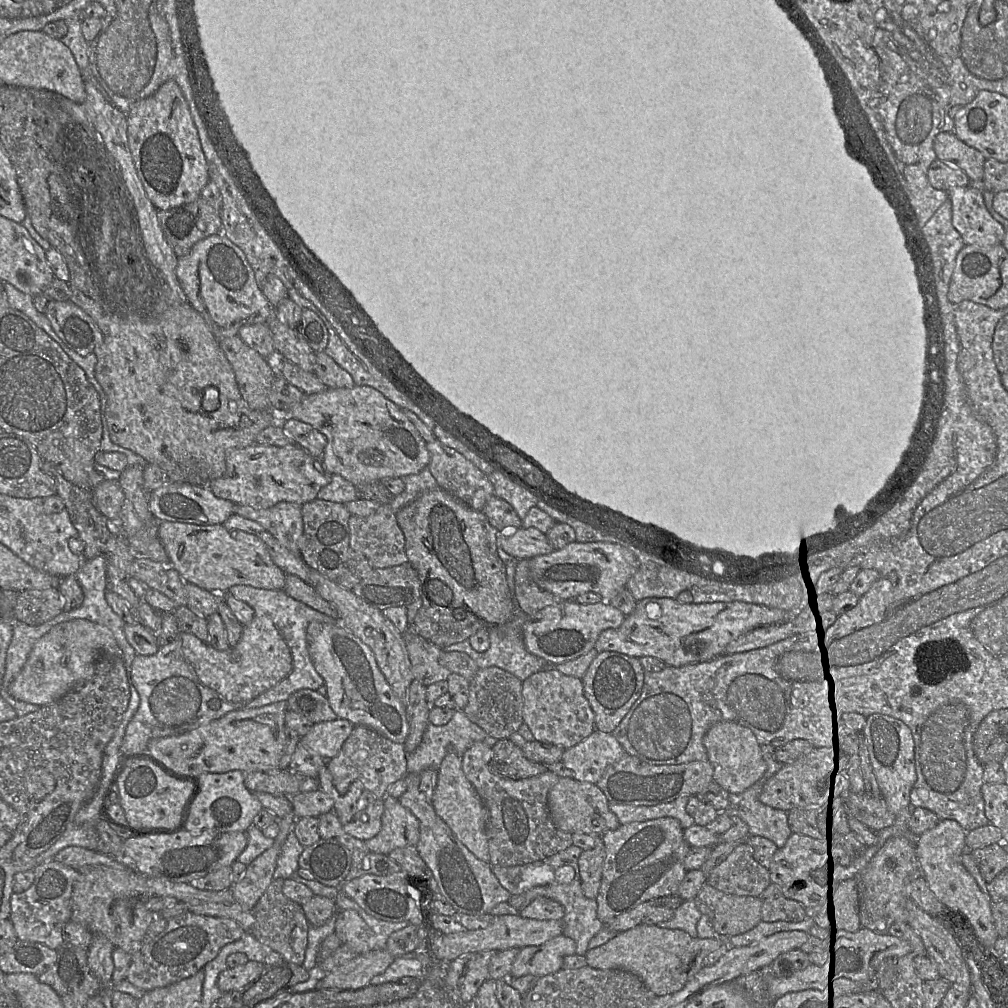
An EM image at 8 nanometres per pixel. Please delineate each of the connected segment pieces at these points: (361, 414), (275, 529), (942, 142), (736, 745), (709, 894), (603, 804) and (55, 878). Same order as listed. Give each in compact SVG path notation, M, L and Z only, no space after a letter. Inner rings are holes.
M369 386L333 389L303 396L301 402L287 415L309 424L326 438L323 451L325 470L332 475L340 475L353 485L361 485L386 478L401 478L421 472L430 462L426 442L402 409L385 398L379 391Z
M282 501L267 509L235 504L234 514L261 524L282 545L300 555L299 539L303 534L302 505Z
M954 132L939 133L934 150L938 159L963 170L971 184L982 186L986 158L979 150L962 142Z
M721 721L709 728L703 737L708 760L714 769L713 780L730 794L741 794L756 783L767 769L760 744L754 733L734 721Z
M706 883L695 899L713 911L712 922L716 937L727 939L743 934L762 921L759 897L726 894Z
M561 777L548 793L548 808L553 823L558 829L570 834L592 834L599 838L606 831L617 829L621 824L609 809L608 803L608 799L596 784L570 777Z
M51 860L34 868L35 879L22 893L13 893L10 899L10 917L17 938L21 941L41 943L57 950L64 943L63 930L71 920L73 887L79 880L79 872L60 862Z

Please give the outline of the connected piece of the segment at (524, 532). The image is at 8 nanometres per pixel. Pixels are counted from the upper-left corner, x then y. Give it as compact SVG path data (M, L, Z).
M507 527L499 532L498 545L518 560L530 560L554 551L547 536L536 528Z

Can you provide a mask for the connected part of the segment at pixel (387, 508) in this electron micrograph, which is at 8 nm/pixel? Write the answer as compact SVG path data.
M381 504L379 509L367 517L351 515L349 519L350 545L364 555L374 569L399 566L408 562L405 550L405 536L400 528L396 513L390 504Z

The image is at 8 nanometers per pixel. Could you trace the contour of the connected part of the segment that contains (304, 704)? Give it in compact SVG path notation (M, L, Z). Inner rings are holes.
M301 689L287 699L288 711L296 712L312 723L333 721L338 718L326 696L317 690Z

